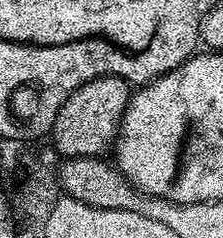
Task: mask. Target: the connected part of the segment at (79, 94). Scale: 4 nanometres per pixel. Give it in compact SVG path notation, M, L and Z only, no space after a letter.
M104 75L76 88L59 110L52 129L54 146L63 159L99 157L113 147L126 105L130 102L132 86L116 75Z

